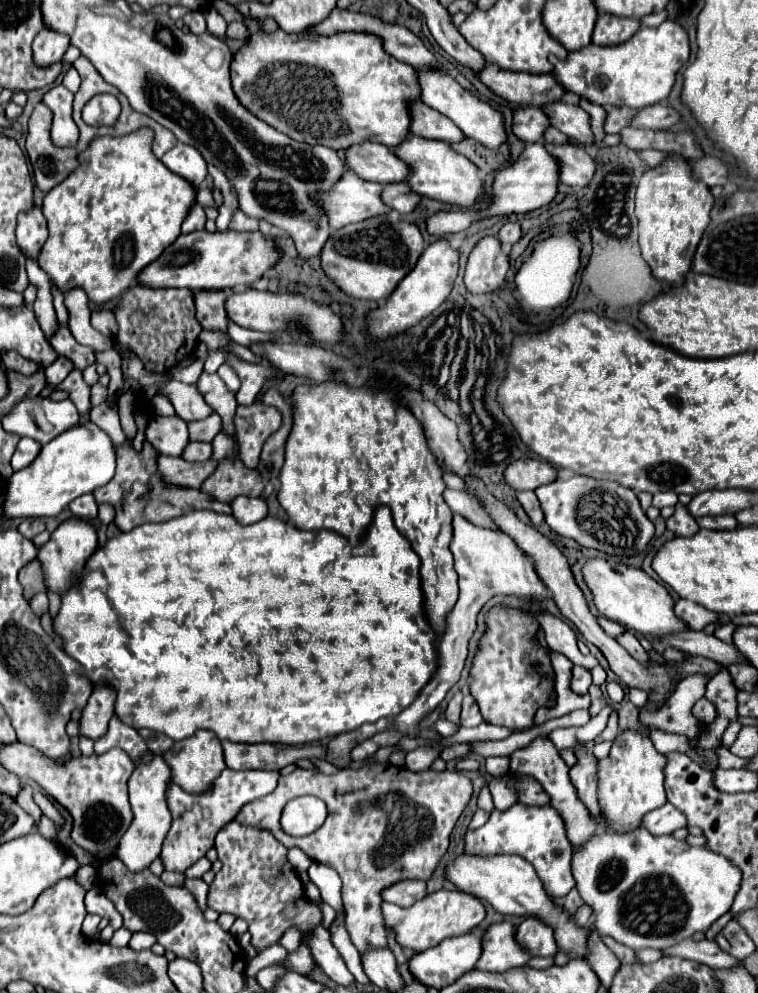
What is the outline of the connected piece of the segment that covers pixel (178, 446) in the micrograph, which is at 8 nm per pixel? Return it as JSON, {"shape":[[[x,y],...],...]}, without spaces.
{"shape":[[[151,417],[145,437],[161,455],[181,455],[189,443],[187,423],[181,417]]]}

